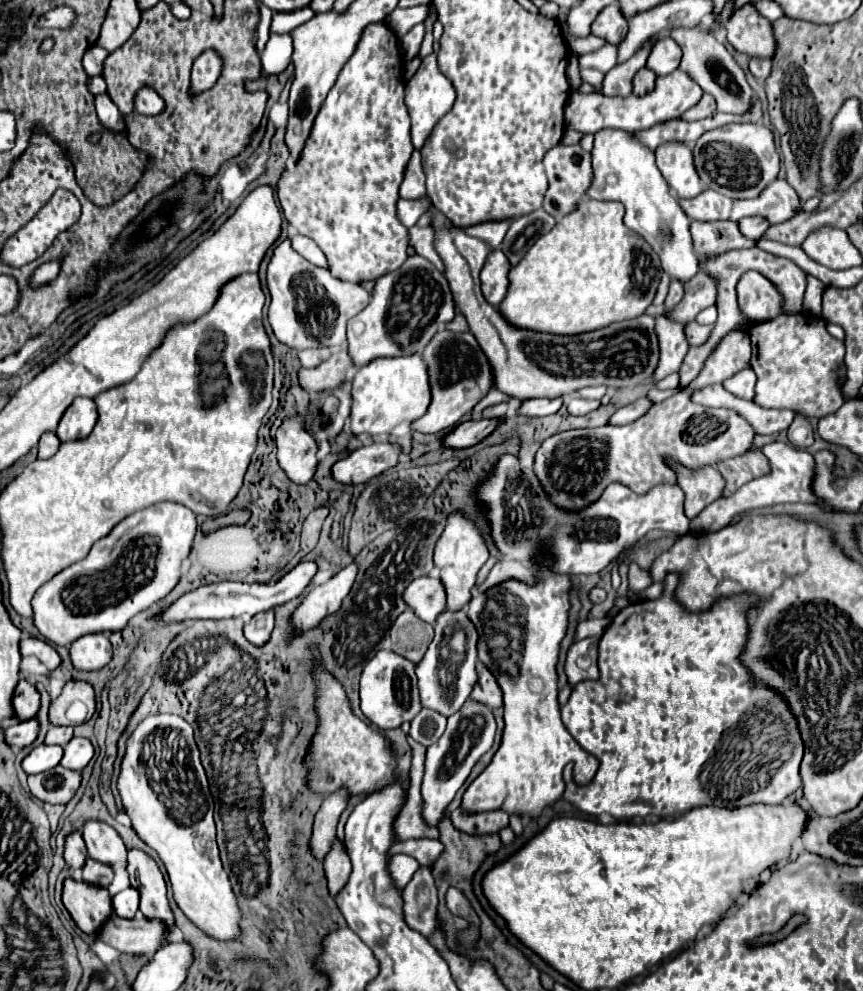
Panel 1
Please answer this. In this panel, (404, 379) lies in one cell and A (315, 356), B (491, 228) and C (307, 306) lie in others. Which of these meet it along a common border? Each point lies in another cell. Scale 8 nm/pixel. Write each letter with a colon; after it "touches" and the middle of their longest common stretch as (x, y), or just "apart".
A: apart
B: apart
C: apart

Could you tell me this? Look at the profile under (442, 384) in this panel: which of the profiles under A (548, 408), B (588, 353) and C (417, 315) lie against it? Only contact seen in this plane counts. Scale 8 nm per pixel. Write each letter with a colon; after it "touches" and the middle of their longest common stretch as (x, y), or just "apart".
A: apart
B: touches (485, 356)
C: touches (431, 338)

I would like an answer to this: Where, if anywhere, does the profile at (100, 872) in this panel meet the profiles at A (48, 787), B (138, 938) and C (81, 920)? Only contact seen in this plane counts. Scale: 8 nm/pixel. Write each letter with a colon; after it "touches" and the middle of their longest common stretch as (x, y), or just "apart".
A: apart
B: apart
C: touches (94, 886)

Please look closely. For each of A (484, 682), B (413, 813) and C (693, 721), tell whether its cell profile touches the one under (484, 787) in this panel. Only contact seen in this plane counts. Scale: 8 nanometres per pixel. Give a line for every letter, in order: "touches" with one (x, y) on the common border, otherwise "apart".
A: touches (495, 680)
B: apart
C: touches (572, 761)

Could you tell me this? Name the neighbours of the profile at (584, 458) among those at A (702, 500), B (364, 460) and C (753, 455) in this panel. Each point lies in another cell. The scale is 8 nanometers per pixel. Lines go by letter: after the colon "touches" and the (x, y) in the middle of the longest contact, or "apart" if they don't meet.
A: touches (681, 464)
B: apart
C: touches (733, 457)

